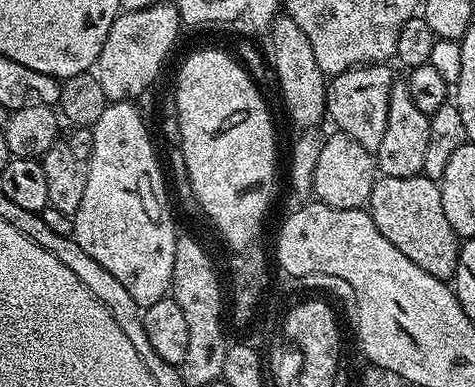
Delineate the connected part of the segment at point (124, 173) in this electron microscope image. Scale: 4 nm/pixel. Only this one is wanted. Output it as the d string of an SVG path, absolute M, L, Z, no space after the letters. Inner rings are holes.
M133 101L110 102L92 127L88 188L84 188L84 200L80 200L80 208L72 215L72 236L100 268L108 268L108 272L128 288L132 300L136 300L140 308L145 308L171 293L172 264L176 260L176 240L180 234L174 231L174 218L166 199L166 182L162 179L162 166L154 155L150 130L142 123L142 114L134 106L137 105Z

